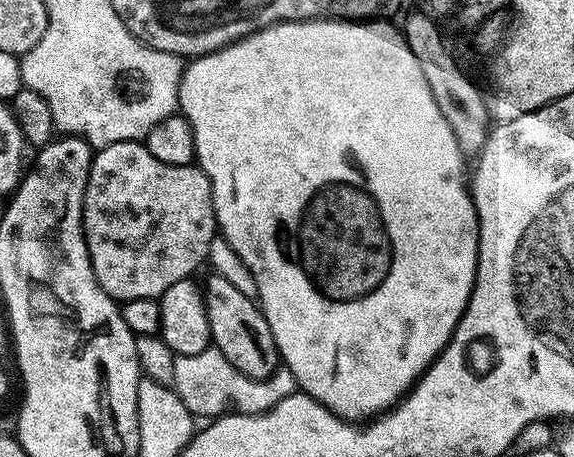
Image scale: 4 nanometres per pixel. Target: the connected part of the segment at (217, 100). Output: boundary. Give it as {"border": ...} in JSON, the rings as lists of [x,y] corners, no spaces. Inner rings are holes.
{"border":[[[318,19],[318,20],[316,20],[316,21],[277,21],[277,22],[276,22],[276,23],[270,23],[270,24],[271,24],[271,25],[269,25],[269,26],[267,26],[267,27],[266,27],[266,29],[261,29],[261,30],[259,30],[259,31],[258,31],[258,29],[257,29],[257,30],[256,30],[256,31],[253,31],[253,32],[252,32],[252,33],[251,33],[251,34],[250,34],[250,36],[249,36],[249,37],[244,37],[244,39],[242,39],[242,40],[241,40],[241,41],[234,41],[234,42],[233,42],[233,44],[231,44],[231,45],[227,45],[227,46],[225,46],[225,48],[223,48],[223,49],[217,49],[217,50],[215,50],[215,51],[214,51],[214,52],[213,52],[213,53],[207,53],[207,54],[205,54],[205,56],[204,56],[204,57],[194,57],[194,58],[192,58],[192,60],[190,60],[190,61],[189,61],[189,62],[188,62],[188,64],[186,64],[186,65],[185,65],[185,66],[184,66],[184,69],[183,69],[183,72],[182,72],[182,74],[181,74],[181,82],[180,82],[180,83],[179,83],[179,91],[178,91],[178,92],[177,92],[177,108],[178,108],[178,110],[179,110],[179,113],[180,113],[180,116],[182,116],[182,117],[184,117],[184,118],[185,118],[185,120],[186,120],[186,121],[188,121],[188,122],[189,122],[189,126],[191,126],[191,127],[192,127],[192,128],[193,128],[193,138],[194,138],[194,139],[195,139],[195,161],[196,161],[196,164],[197,164],[197,165],[198,165],[198,166],[199,166],[199,168],[200,168],[200,169],[202,169],[202,170],[203,170],[203,172],[204,172],[204,173],[205,173],[205,174],[207,174],[207,175],[208,175],[208,177],[209,177],[209,182],[210,182],[210,183],[211,183],[211,191],[212,191],[212,192],[213,192],[213,210],[214,210],[214,211],[215,211],[215,215],[216,215],[216,216],[217,216],[217,227],[218,227],[218,230],[219,230],[219,233],[220,233],[220,236],[221,236],[221,237],[222,237],[222,238],[223,238],[223,237],[224,237],[224,236],[225,236],[225,241],[226,241],[226,243],[227,243],[227,244],[229,244],[229,245],[230,245],[230,247],[231,247],[231,248],[233,248],[233,249],[234,249],[234,251],[235,251],[235,252],[237,252],[237,257],[238,257],[238,259],[239,259],[239,260],[241,260],[241,261],[242,261],[242,263],[243,263],[243,264],[245,264],[245,265],[246,265],[246,267],[247,267],[247,268],[249,268],[249,273],[250,273],[250,275],[251,275],[251,276],[253,276],[253,285],[254,285],[254,287],[255,287],[255,288],[257,288],[257,293],[256,293],[256,292],[255,292],[255,297],[256,297],[256,300],[257,300],[257,301],[258,301],[258,302],[259,302],[259,308],[260,308],[260,310],[261,310],[261,312],[262,312],[262,313],[264,313],[264,315],[265,315],[265,318],[266,318],[266,319],[267,319],[267,323],[268,323],[268,324],[269,324],[269,326],[270,326],[270,327],[271,327],[271,335],[272,335],[272,336],[273,336],[273,338],[274,338],[274,339],[275,339],[275,343],[276,343],[276,344],[277,344],[277,352],[278,352],[278,354],[279,354],[279,357],[280,357],[280,360],[281,360],[281,361],[282,361],[282,362],[283,362],[283,365],[284,365],[284,368],[287,368],[287,369],[289,369],[289,370],[290,370],[290,371],[291,371],[291,375],[295,375],[295,379],[296,379],[296,380],[297,380],[297,387],[298,387],[298,390],[300,390],[300,392],[303,392],[303,393],[306,393],[306,395],[307,395],[307,396],[308,396],[308,397],[314,397],[314,399],[315,399],[315,400],[316,400],[316,401],[318,401],[318,403],[319,403],[319,404],[321,404],[321,405],[322,405],[322,406],[323,406],[323,407],[327,407],[327,408],[328,408],[328,409],[329,409],[329,410],[331,410],[331,411],[332,411],[332,412],[333,412],[333,414],[334,414],[334,415],[336,415],[336,416],[337,416],[337,417],[341,417],[341,418],[343,418],[343,419],[344,419],[344,421],[348,421],[348,422],[350,422],[350,423],[365,423],[365,422],[368,422],[368,421],[369,421],[369,420],[370,420],[370,419],[372,419],[372,418],[374,418],[374,417],[376,417],[376,416],[378,416],[378,413],[379,413],[379,411],[384,411],[384,410],[387,410],[387,409],[392,409],[392,408],[393,408],[393,406],[394,406],[394,405],[396,405],[396,404],[397,404],[397,402],[398,402],[398,401],[400,401],[400,400],[401,400],[401,398],[402,398],[402,397],[404,397],[404,396],[405,396],[405,394],[406,394],[406,393],[408,393],[408,392],[409,392],[409,390],[410,390],[410,389],[412,389],[412,387],[413,387],[413,384],[415,384],[415,383],[416,383],[416,381],[417,381],[417,379],[418,379],[418,377],[420,377],[420,376],[421,376],[421,374],[422,374],[422,373],[424,373],[424,372],[425,372],[425,370],[426,370],[426,369],[428,369],[428,368],[429,368],[429,364],[430,364],[430,363],[432,363],[432,362],[433,362],[433,359],[434,359],[434,357],[436,357],[436,356],[437,356],[437,354],[438,354],[438,353],[440,353],[440,352],[441,352],[441,350],[442,350],[442,349],[444,349],[444,347],[445,347],[445,342],[446,342],[446,341],[448,341],[448,340],[449,340],[449,335],[450,335],[450,334],[451,334],[451,333],[453,333],[453,332],[454,332],[454,331],[455,331],[455,327],[456,327],[456,326],[457,326],[457,324],[458,324],[458,323],[459,323],[459,319],[460,319],[460,318],[461,318],[461,316],[462,316],[462,315],[463,315],[463,311],[464,311],[464,310],[465,310],[465,309],[466,309],[466,308],[467,308],[467,306],[469,306],[469,296],[470,296],[470,295],[471,295],[471,291],[472,291],[472,290],[473,290],[473,284],[474,284],[474,283],[475,283],[475,279],[476,279],[476,278],[477,278],[477,244],[478,244],[478,243],[479,243],[479,223],[478,223],[478,222],[477,222],[477,212],[476,212],[476,211],[475,211],[475,207],[474,207],[474,206],[473,206],[473,199],[472,199],[472,196],[471,196],[471,193],[470,193],[470,190],[469,190],[469,189],[468,189],[468,188],[467,188],[467,165],[466,165],[466,169],[465,169],[465,164],[467,164],[467,161],[466,161],[466,158],[465,158],[465,157],[464,157],[464,156],[463,156],[463,155],[462,155],[462,153],[461,153],[461,152],[460,152],[460,151],[459,151],[459,143],[455,143],[455,131],[451,131],[451,127],[447,127],[447,119],[443,119],[443,111],[439,111],[439,106],[437,106],[437,105],[436,105],[436,103],[435,103],[435,95],[431,95],[431,87],[427,87],[427,79],[426,79],[426,78],[425,78],[425,76],[423,76],[423,71],[422,71],[422,70],[421,70],[421,69],[420,69],[420,67],[419,67],[419,63],[418,63],[418,61],[417,61],[417,60],[415,60],[415,55],[411,55],[411,47],[407,47],[407,43],[406,43],[406,42],[405,42],[405,36],[404,36],[404,35],[403,35],[403,34],[402,34],[402,33],[401,33],[401,31],[400,31],[400,28],[398,28],[398,26],[397,26],[397,25],[396,25],[396,24],[394,24],[394,25],[393,25],[393,23],[386,23],[386,22],[385,22],[385,21],[384,21],[384,20],[381,20],[381,19],[374,19],[374,20],[371,20],[371,21],[342,21],[342,20],[340,20],[340,19]]]}

